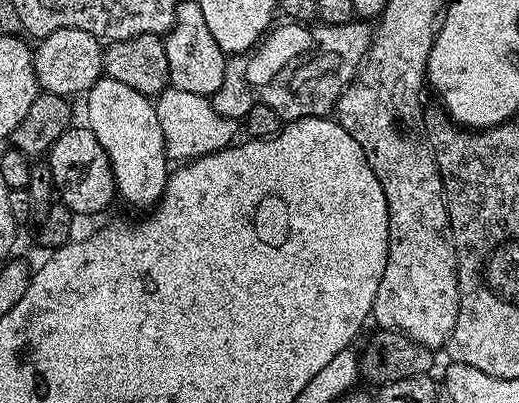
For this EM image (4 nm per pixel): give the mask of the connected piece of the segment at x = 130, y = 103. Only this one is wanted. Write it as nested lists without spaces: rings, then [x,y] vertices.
[[[107,74],[94,82],[86,94],[86,100],[86,124],[91,128],[94,138],[102,142],[102,150],[106,150],[110,158],[117,197],[136,208],[151,209],[160,201],[170,175],[170,161],[164,149],[162,125],[158,123],[155,103],[149,97],[138,94],[138,90],[125,86]]]

